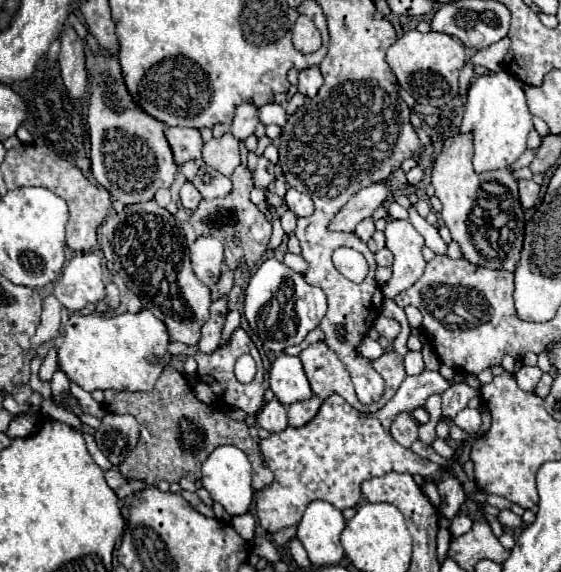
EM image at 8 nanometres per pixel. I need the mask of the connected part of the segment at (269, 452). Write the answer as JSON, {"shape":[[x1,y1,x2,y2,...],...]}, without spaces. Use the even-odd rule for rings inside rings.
{"shape":[[424,370,418,376,408,376,400,384,396,396,382,410,372,414,358,412,342,396,332,394,322,402,318,414,308,424,300,428,288,426,282,432,274,432,266,440,260,440,264,462,274,472,272,486,256,492,256,516,260,526,268,532,278,532,282,528,294,526,300,522,306,506,314,500,326,500,338,510,352,508,362,498,360,484,368,478,384,476,388,472,432,476,432,480,438,482,440,466,394,442,389,430,392,420,400,412,410,412,418,406,424,406,428,396,442,394,450,384,452,382,444,380,440,372,434,370]]}

